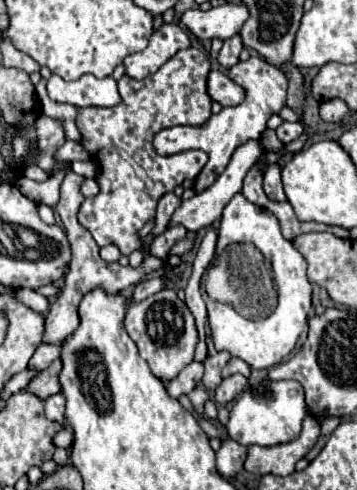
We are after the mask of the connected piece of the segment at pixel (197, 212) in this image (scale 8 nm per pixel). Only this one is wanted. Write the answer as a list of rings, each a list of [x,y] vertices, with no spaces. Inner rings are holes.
[[[249,140],[247,144],[239,146],[239,148],[235,150],[235,154],[233,154],[229,166],[227,166],[225,172],[215,180],[213,186],[209,186],[205,192],[195,194],[193,198],[181,202],[181,206],[179,206],[179,208],[175,210],[175,214],[171,216],[169,228],[173,228],[175,224],[183,224],[189,232],[197,232],[197,230],[201,230],[201,228],[211,226],[215,220],[219,220],[219,218],[221,218],[221,212],[223,212],[223,208],[229,204],[229,200],[231,200],[237,192],[241,192],[241,182],[243,182],[245,174],[249,172],[249,168],[257,162],[257,158],[261,156],[261,152],[263,152],[263,148],[261,148],[261,144],[255,142],[255,140]]]

